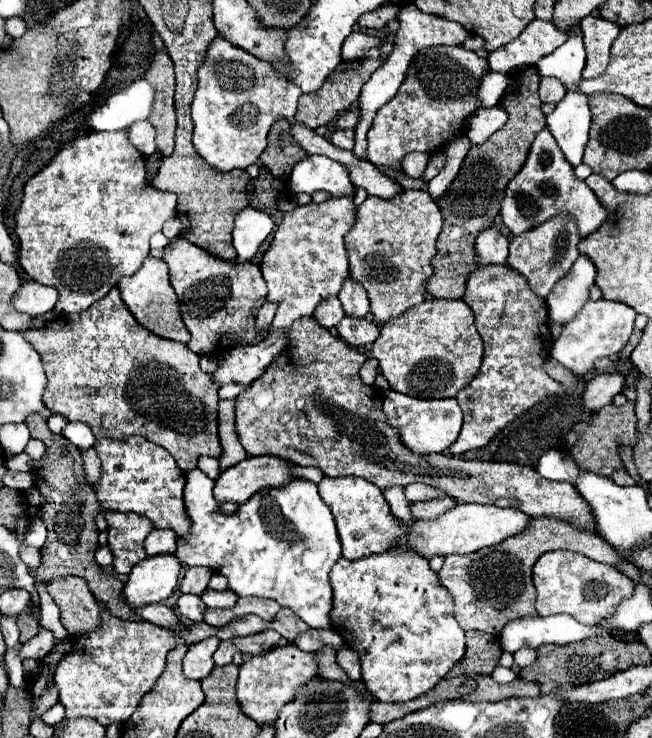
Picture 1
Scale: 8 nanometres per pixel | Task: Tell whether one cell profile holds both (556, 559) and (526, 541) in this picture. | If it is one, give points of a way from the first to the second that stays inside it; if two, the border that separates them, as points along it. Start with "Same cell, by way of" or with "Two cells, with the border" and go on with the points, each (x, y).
Two cells, with the border (536, 593), (532, 579), (532, 569), (539, 556), (542, 556), (545, 552), (560, 549), (572, 550), (573, 552), (580, 552), (583, 556), (596, 561)

